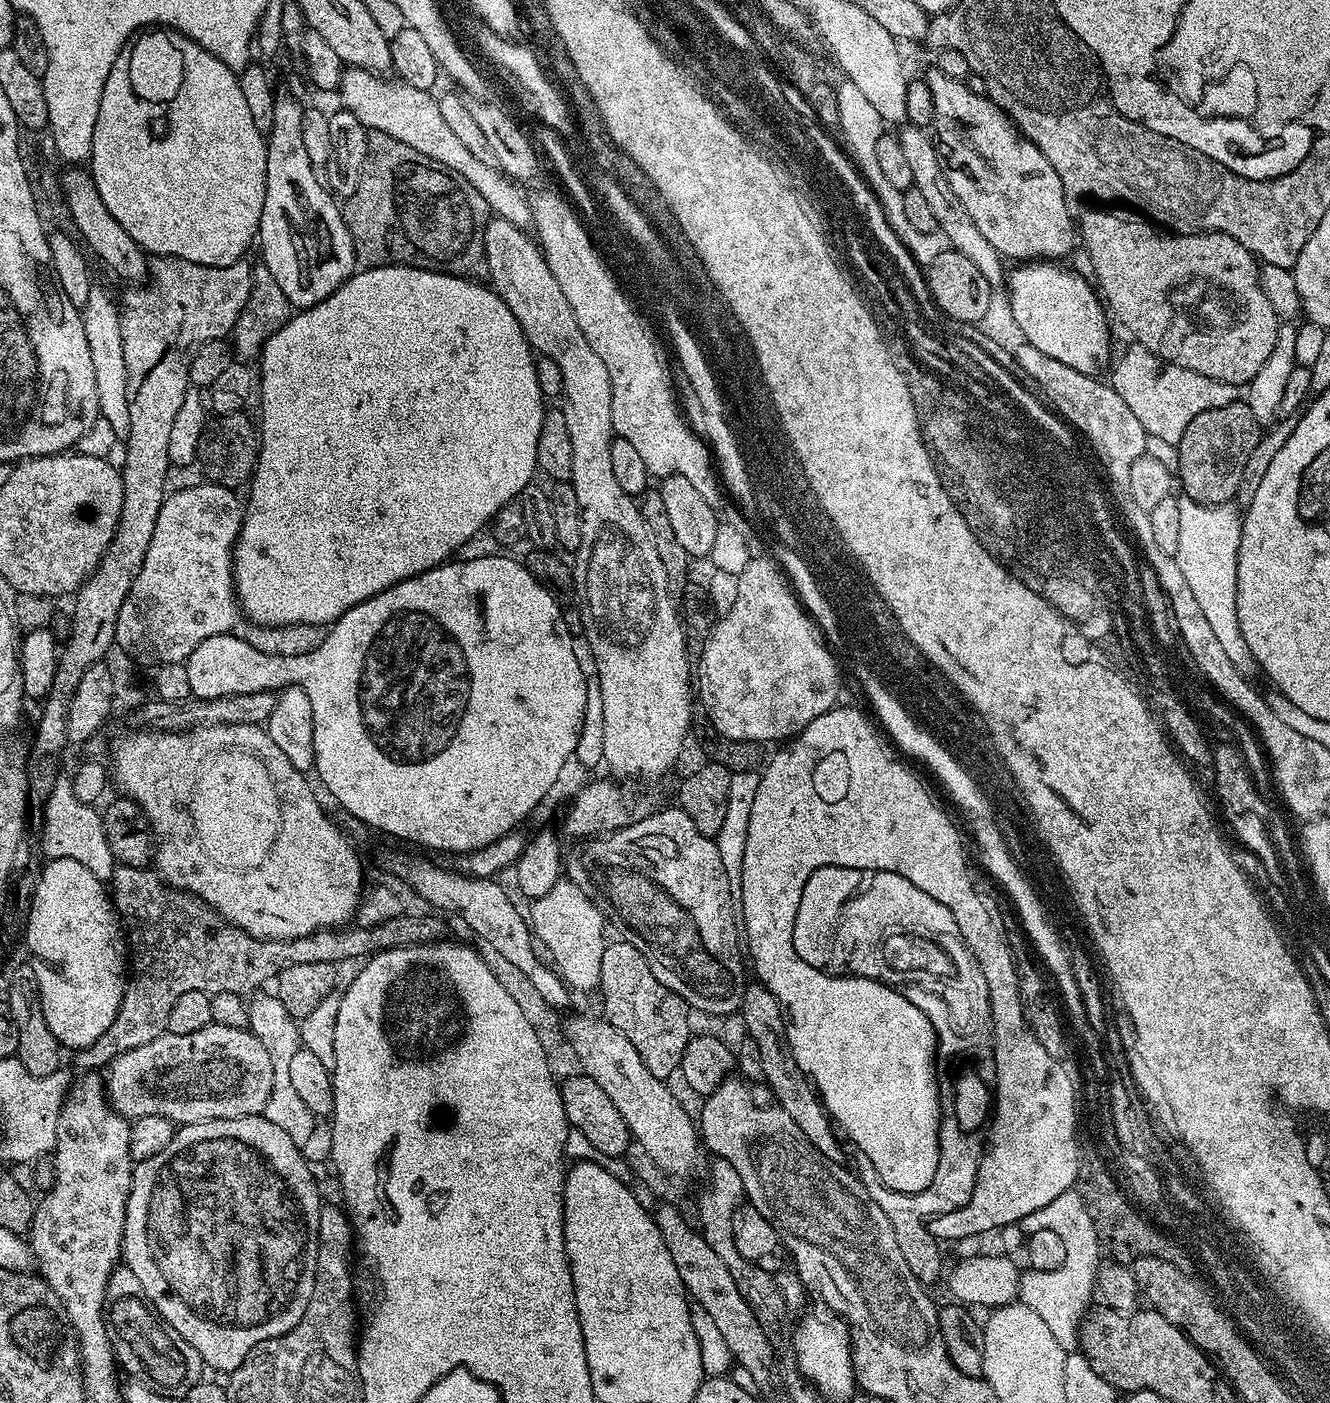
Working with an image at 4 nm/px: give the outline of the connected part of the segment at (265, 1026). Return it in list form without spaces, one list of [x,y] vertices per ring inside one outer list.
[[[268,990],[257,991],[247,1001],[247,1006],[250,1030],[256,1035],[258,1042],[262,1042],[266,1055],[270,1058],[270,1066],[274,1066],[270,1098],[266,1102],[262,1115],[270,1122],[274,1122],[274,1126],[279,1126],[287,1136],[294,1138],[296,1144],[307,1145],[307,1140],[316,1132],[318,1118],[302,1102],[302,1098],[298,1098],[298,1093],[290,1083],[290,1062],[302,1046],[299,1023],[288,1013],[286,1006],[282,1006],[279,998]]]

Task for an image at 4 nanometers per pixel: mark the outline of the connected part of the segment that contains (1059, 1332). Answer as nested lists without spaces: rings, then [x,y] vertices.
[[[1068,1191],[1063,1192],[1058,1194],[1058,1198],[1054,1198],[1054,1202],[1049,1202],[1042,1206],[1042,1210],[1034,1210],[1034,1214],[1027,1216],[1022,1221],[1022,1228],[1025,1233],[1054,1230],[1054,1234],[1059,1234],[1062,1242],[1066,1242],[1066,1262],[1062,1262],[1062,1266],[1058,1266],[1058,1270],[1050,1274],[1037,1275],[1036,1284],[1028,1281],[1028,1278],[1023,1279],[1018,1296],[1021,1301],[1035,1308],[1038,1318],[1046,1322],[1050,1334],[1054,1334],[1058,1346],[1062,1346],[1065,1353],[1075,1352],[1078,1348],[1082,1317],[1089,1311],[1088,1303],[1094,1300],[1096,1270],[1102,1260],[1100,1239],[1095,1234],[1086,1204]]]

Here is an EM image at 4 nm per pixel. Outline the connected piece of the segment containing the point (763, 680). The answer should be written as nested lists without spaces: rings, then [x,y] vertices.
[[[753,558],[749,562],[748,571],[744,572],[744,577],[740,582],[740,592],[739,599],[736,600],[736,607],[730,611],[730,613],[726,613],[721,615],[719,619],[717,619],[716,623],[712,625],[712,631],[708,633],[706,639],[703,641],[702,649],[704,648],[704,653],[700,656],[700,688],[698,684],[698,700],[700,696],[700,700],[704,703],[704,712],[708,715],[708,720],[713,724],[711,726],[717,733],[720,733],[721,736],[725,736],[730,739],[740,739],[740,740],[755,740],[759,742],[767,742],[766,740],[780,740],[776,742],[784,742],[789,738],[795,738],[800,731],[806,726],[810,726],[810,722],[814,722],[814,718],[818,718],[822,714],[826,714],[830,711],[831,708],[837,707],[838,701],[836,700],[840,696],[840,672],[836,669],[836,660],[837,657],[834,655],[832,648],[830,647],[828,641],[825,639],[824,634],[821,632],[819,625],[815,623],[815,621],[808,615],[807,609],[803,607],[799,597],[793,591],[792,585],[789,583],[789,579],[786,577],[784,572],[779,571],[777,569],[772,568],[772,565],[764,563],[761,558]]]

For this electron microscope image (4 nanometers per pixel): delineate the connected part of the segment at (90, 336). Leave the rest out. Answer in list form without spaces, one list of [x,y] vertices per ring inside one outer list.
[[[93,286],[82,309],[86,346],[90,346],[90,362],[94,362],[94,383],[98,386],[98,406],[102,419],[110,422],[113,437],[124,438],[130,426],[130,410],[126,402],[126,358],[122,358],[122,328],[117,303],[100,286]]]

